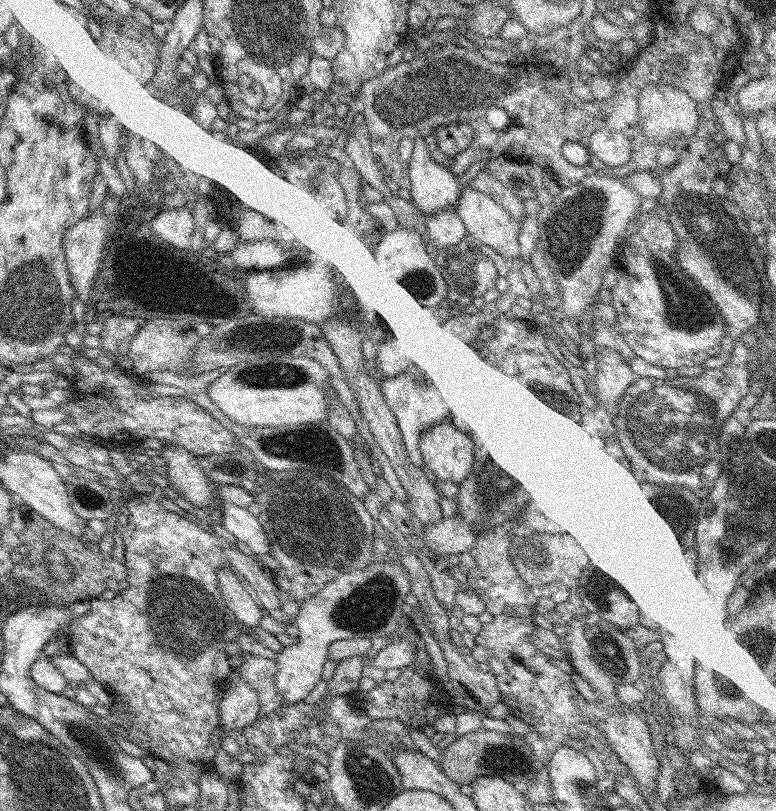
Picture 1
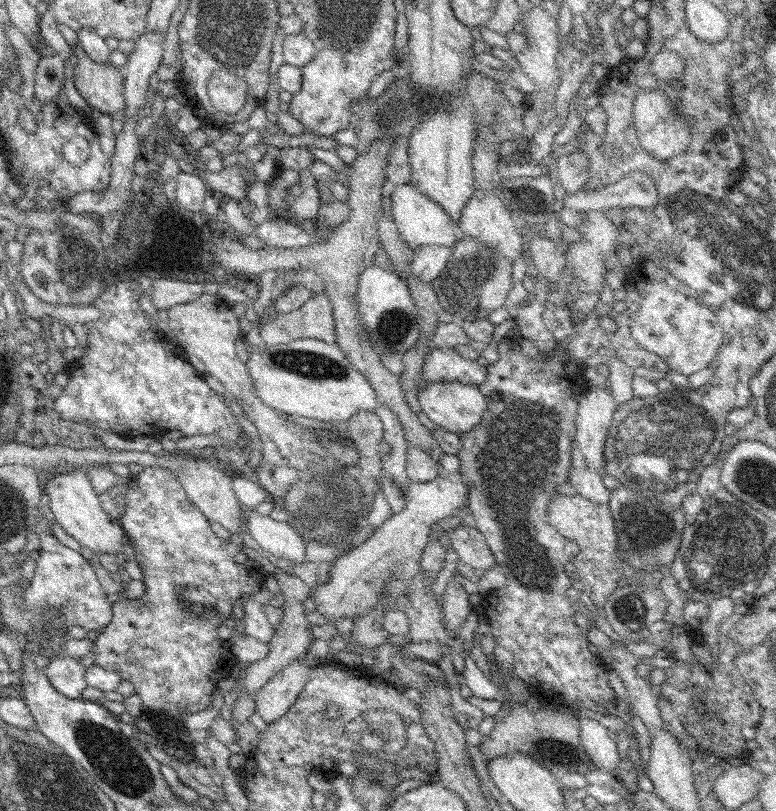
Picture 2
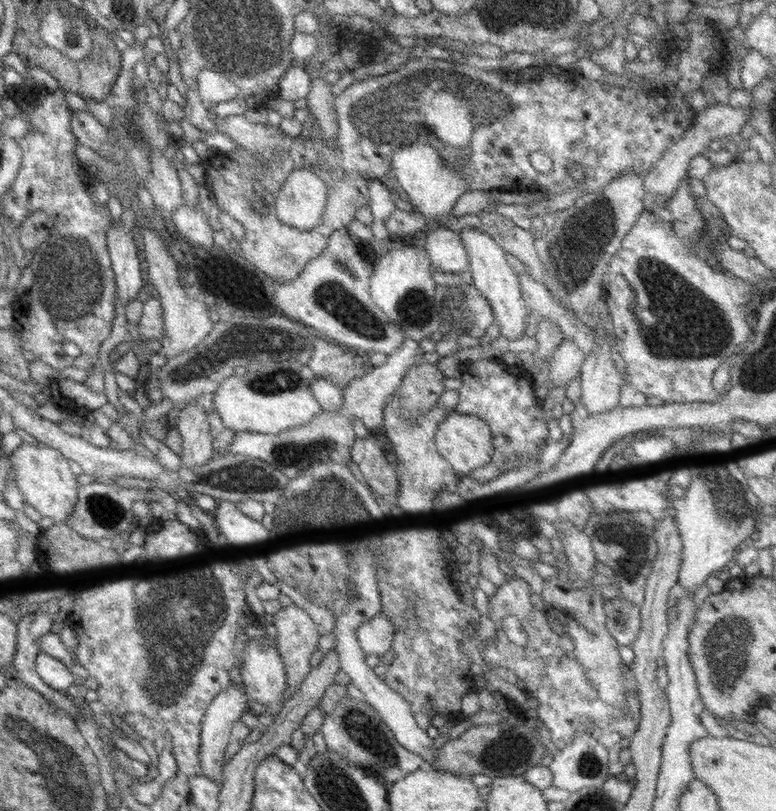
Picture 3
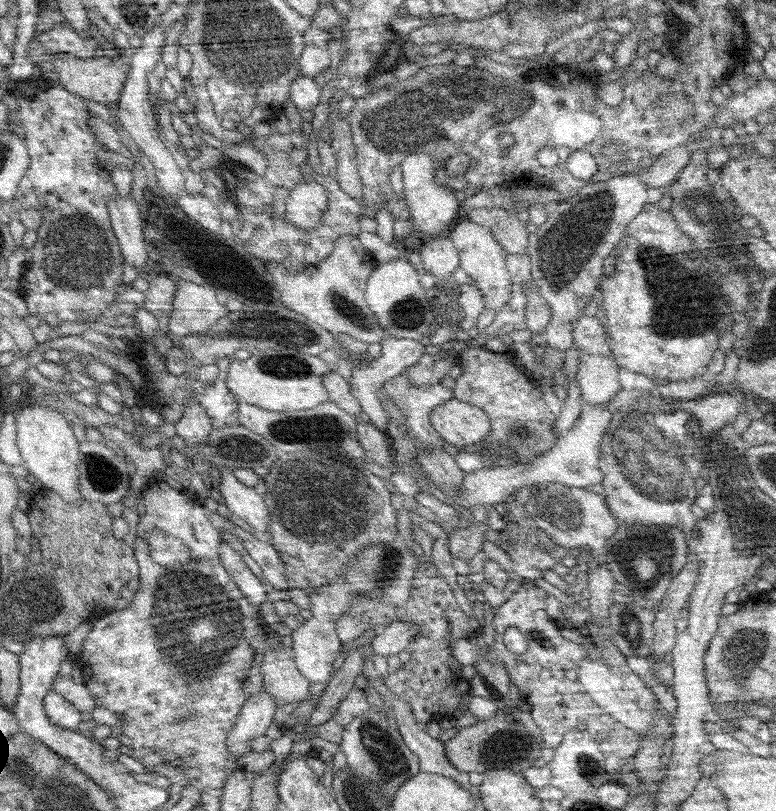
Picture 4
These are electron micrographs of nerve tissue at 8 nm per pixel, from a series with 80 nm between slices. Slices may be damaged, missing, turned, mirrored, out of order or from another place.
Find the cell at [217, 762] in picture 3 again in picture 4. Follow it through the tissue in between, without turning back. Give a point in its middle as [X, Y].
[255, 717]

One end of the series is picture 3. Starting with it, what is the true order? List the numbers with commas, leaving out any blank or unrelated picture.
3, 4, 1, 2

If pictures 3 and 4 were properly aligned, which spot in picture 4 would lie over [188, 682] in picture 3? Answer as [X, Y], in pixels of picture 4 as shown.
[208, 706]

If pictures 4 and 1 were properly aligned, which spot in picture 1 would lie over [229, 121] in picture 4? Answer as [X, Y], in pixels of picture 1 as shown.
[254, 102]

